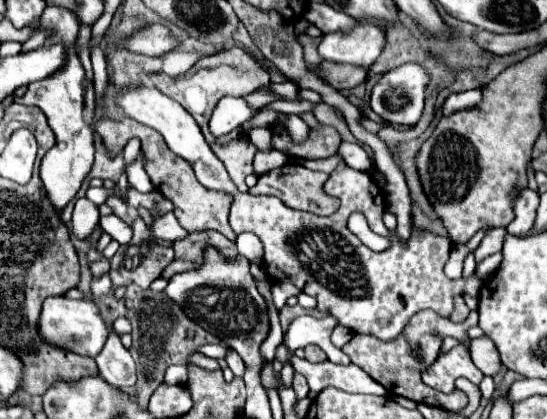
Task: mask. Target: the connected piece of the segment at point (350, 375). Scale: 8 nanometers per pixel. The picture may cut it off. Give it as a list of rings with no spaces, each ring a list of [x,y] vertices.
[[[278,346],[276,356],[282,362],[290,361],[294,370],[304,375],[308,381],[310,399],[316,396],[328,386],[336,386],[340,390],[368,390],[368,394],[376,396],[388,396],[388,390],[380,386],[376,380],[372,380],[364,370],[360,370],[356,364],[338,366],[332,362],[312,363],[306,359],[300,359],[296,355],[288,354],[284,346]]]

